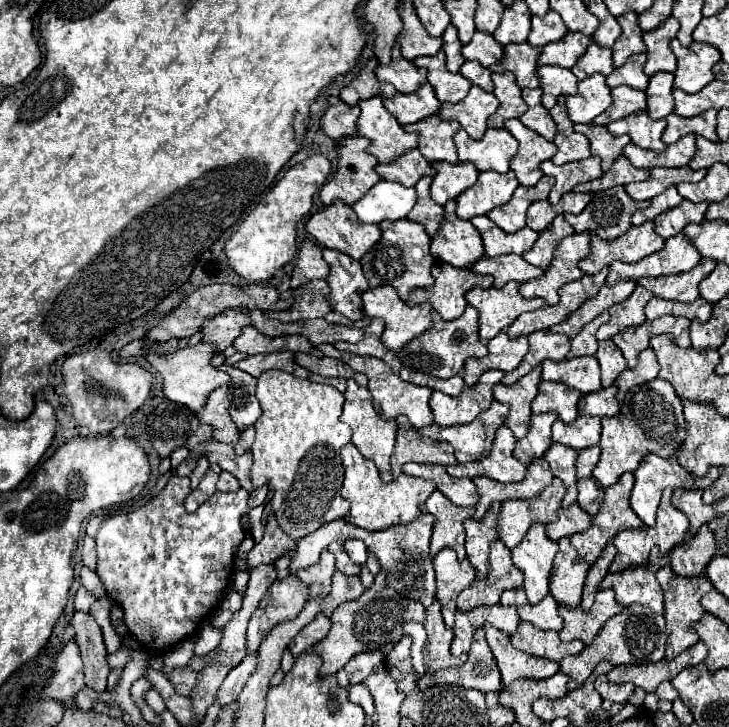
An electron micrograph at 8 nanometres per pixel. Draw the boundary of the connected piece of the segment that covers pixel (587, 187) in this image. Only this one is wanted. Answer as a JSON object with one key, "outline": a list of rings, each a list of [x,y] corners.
{"outline":[[[624,155],[616,159],[616,163],[612,165],[612,169],[608,173],[604,173],[600,179],[594,179],[590,183],[580,183],[574,191],[576,193],[598,193],[598,191],[606,191],[610,187],[616,185],[628,185],[632,181],[646,181],[650,177],[650,171],[646,169],[636,169]]]}

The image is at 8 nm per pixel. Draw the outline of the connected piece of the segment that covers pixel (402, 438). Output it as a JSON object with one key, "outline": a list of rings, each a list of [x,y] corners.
{"outline":[[[398,417],[398,439],[396,449],[392,453],[392,473],[394,479],[402,475],[402,465],[406,463],[424,463],[424,465],[452,465],[456,463],[454,449],[450,443],[432,441],[422,437],[406,417]]]}

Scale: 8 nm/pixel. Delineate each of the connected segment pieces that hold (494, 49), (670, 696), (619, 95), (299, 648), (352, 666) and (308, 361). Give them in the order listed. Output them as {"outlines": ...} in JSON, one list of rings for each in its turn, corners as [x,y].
{"outlines":[[[[476,31],[472,41],[462,47],[462,55],[468,61],[478,61],[482,67],[490,67],[502,61],[502,47],[498,41],[494,41],[492,35],[486,35],[482,31]]],[[[664,681],[664,683],[658,687],[656,695],[658,695],[660,699],[666,699],[666,701],[674,701],[674,699],[678,699],[678,691],[672,687],[670,681]]],[[[616,87],[612,89],[612,105],[610,111],[604,111],[594,119],[596,125],[608,125],[610,121],[624,119],[632,113],[646,111],[646,93],[632,87]]],[[[318,615],[318,619],[314,619],[310,625],[306,625],[290,643],[290,653],[294,657],[298,657],[300,653],[312,649],[326,633],[330,631],[330,619],[326,619],[324,615]]],[[[370,651],[370,653],[360,653],[360,655],[354,655],[346,665],[344,665],[344,671],[348,673],[348,679],[350,683],[362,683],[370,671],[382,663],[382,653],[380,651]]],[[[296,353],[294,361],[298,365],[302,365],[304,369],[308,369],[310,373],[316,373],[322,377],[344,377],[344,379],[354,379],[358,383],[358,387],[368,385],[368,379],[364,373],[356,373],[346,363],[342,363],[340,359],[330,359],[330,357],[318,359],[318,357],[308,355],[308,353]]]]}

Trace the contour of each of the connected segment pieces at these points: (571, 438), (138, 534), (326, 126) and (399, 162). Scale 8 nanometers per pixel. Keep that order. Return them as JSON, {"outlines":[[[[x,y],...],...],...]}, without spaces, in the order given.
{"outlines":[[[[580,415],[574,425],[564,425],[562,421],[556,421],[552,427],[552,439],[556,443],[568,445],[576,451],[582,451],[586,447],[594,447],[600,443],[600,419]]],[[[170,477],[170,481],[168,481],[168,485],[164,487],[164,491],[160,493],[160,495],[156,495],[150,503],[146,503],[142,509],[136,509],[136,511],[132,511],[132,513],[126,513],[126,515],[114,515],[114,517],[108,517],[102,525],[100,525],[100,529],[98,529],[98,577],[102,579],[102,583],[104,583],[104,587],[106,587],[106,591],[108,591],[108,597],[114,601],[114,603],[118,603],[122,609],[124,609],[124,625],[128,627],[128,631],[132,633],[132,637],[136,637],[148,651],[152,651],[152,653],[158,653],[158,639],[160,639],[160,653],[164,653],[164,651],[172,651],[172,649],[176,649],[182,641],[186,641],[186,639],[190,639],[192,635],[194,635],[194,631],[198,629],[198,625],[200,625],[200,621],[202,621],[202,617],[204,615],[208,615],[210,611],[214,611],[214,609],[218,609],[218,605],[220,605],[220,599],[228,593],[228,589],[230,589],[230,579],[232,579],[232,573],[234,573],[234,551],[236,551],[236,547],[246,539],[246,531],[242,529],[242,525],[240,525],[240,519],[242,519],[242,515],[248,515],[250,517],[250,521],[252,521],[252,529],[250,529],[250,535],[252,535],[252,539],[254,539],[254,543],[260,543],[260,539],[262,539],[262,535],[264,535],[264,525],[262,525],[262,507],[248,507],[248,491],[246,489],[238,489],[238,491],[234,491],[234,493],[222,493],[222,491],[216,491],[198,511],[194,511],[194,513],[186,513],[186,509],[184,509],[184,499],[186,499],[186,495],[190,493],[190,479],[188,477]]],[[[330,97],[330,107],[326,109],[324,117],[320,119],[320,125],[324,129],[324,133],[332,139],[342,139],[342,137],[352,137],[358,135],[358,121],[360,115],[360,107],[348,107],[346,103],[342,103],[342,99],[338,97]]],[[[418,149],[408,151],[404,157],[388,163],[388,165],[378,165],[376,167],[378,175],[386,181],[396,181],[402,183],[404,187],[414,187],[418,183],[420,177],[430,175],[434,177],[434,169],[432,165],[422,157],[422,153]]]]}

